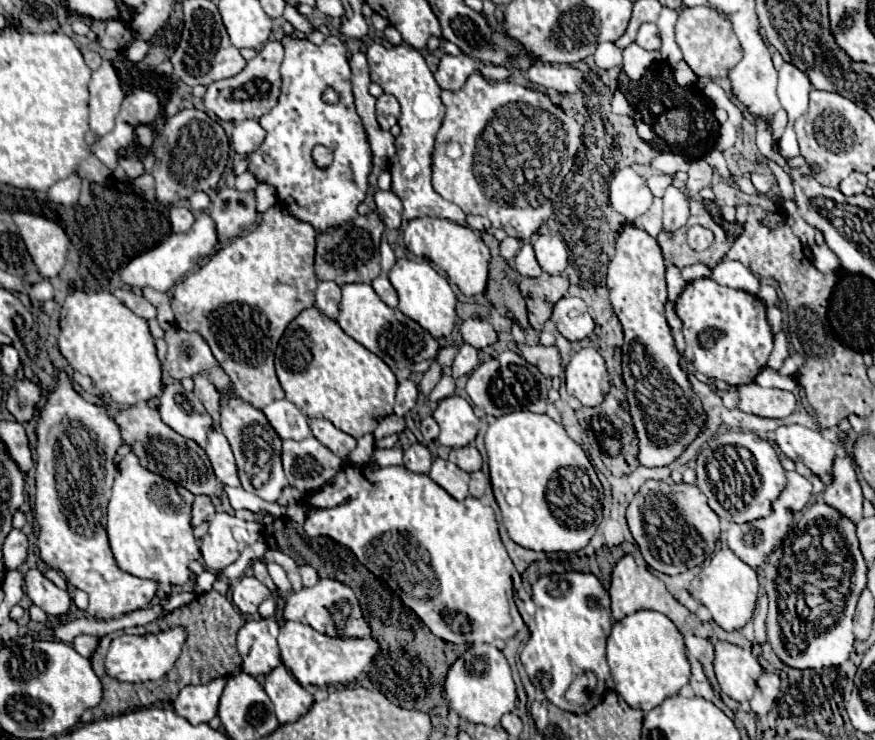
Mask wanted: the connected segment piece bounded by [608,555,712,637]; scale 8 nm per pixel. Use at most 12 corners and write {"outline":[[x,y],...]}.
{"outline":[[632,555],[616,563],[608,592],[612,623],[654,609],[682,635],[712,627],[668,593]]}

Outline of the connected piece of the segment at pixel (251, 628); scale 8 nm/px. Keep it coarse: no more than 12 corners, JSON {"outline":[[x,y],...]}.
{"outline":[[274,619],[238,631],[242,669],[268,675],[282,663]]}

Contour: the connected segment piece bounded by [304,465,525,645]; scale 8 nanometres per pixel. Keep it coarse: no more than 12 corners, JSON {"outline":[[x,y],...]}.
{"outline":[[342,467],[308,537],[352,549],[438,639],[525,625],[492,507]]}

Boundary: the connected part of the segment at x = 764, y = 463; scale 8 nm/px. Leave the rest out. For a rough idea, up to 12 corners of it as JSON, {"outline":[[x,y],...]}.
{"outline":[[756,433],[714,437],[698,489],[726,521],[768,517],[786,487]]}

